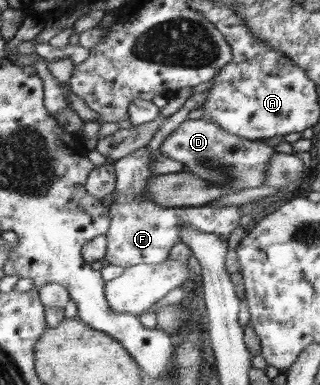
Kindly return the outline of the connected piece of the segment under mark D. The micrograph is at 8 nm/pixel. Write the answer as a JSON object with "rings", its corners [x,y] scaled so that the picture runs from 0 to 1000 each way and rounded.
{"rings":[[[584,306],[503,371],[500,397],[569,423],[584,447],[641,462],[666,481],[694,481],[713,504],[825,481],[838,423],[866,387],[822,364],[775,364],[716,345],[669,309]]]}

